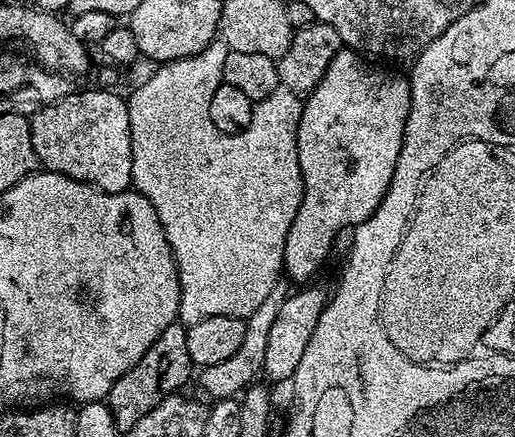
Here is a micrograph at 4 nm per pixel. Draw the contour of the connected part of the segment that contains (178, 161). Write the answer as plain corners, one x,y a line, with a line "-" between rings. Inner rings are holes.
216,37
200,53
155,66
155,71
128,95
132,187
152,201
156,217
160,217
180,281
178,319
186,325
204,321
204,317
245,320
256,313
259,305
264,305
268,293
280,282
284,241
302,204
302,174
296,145
303,105
299,96
280,85
271,95
254,103
252,121
237,135
225,135
212,125
212,93
223,82
224,57
229,52
225,41

